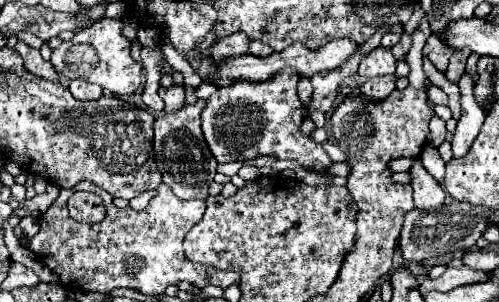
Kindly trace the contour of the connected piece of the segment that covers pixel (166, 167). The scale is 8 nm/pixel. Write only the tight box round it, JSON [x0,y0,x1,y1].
[155,100,217,200]

